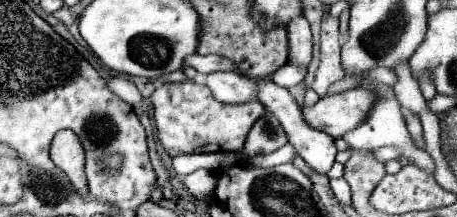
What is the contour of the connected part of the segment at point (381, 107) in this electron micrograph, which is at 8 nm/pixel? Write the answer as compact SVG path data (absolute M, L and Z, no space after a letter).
M377 83L369 85L369 89L377 91L377 93L381 95L381 99L377 101L377 107L373 107L373 113L369 113L369 119L367 119L365 123L361 123L357 129L353 129L353 131L349 131L349 133L343 135L343 139L345 139L347 145L349 145L349 149L375 151L375 149L379 149L379 147L395 147L395 149L399 149L401 155L407 157L413 165L421 167L421 169L423 169L425 173L429 173L429 175L435 175L435 161L431 159L431 155L429 155L427 151L421 151L421 149L415 147L415 143L413 143L413 139L411 139L411 135L409 135L409 131L407 131L407 127L405 127L405 119L403 119L403 115L401 115L401 107L399 107L399 103L397 103L397 99L395 99L395 95L393 95L393 89L387 87L387 85L377 85Z

